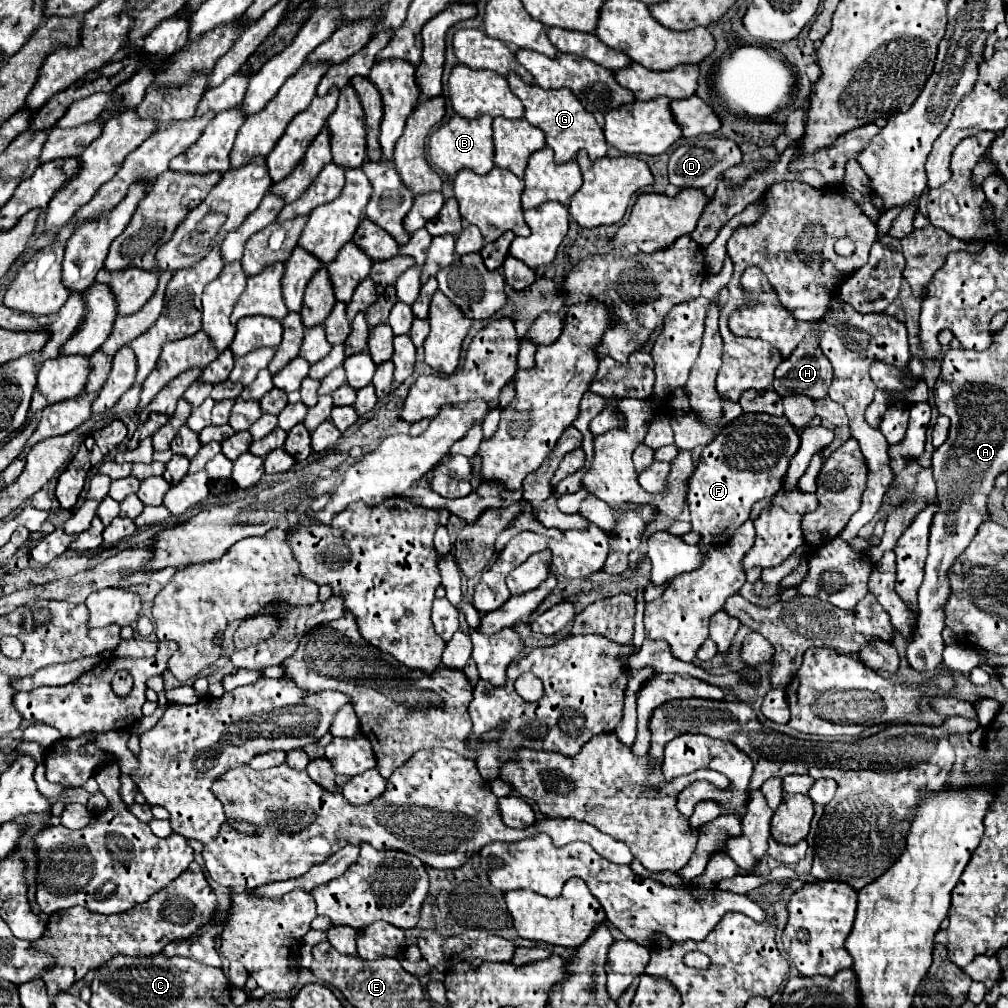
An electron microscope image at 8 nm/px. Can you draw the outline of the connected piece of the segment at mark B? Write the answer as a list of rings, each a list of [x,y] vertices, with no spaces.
[[[451,116],[451,120],[445,126],[439,126],[431,138],[429,138],[429,158],[431,162],[441,168],[445,174],[455,176],[461,168],[469,168],[477,174],[487,174],[493,164],[493,130],[491,130],[491,118],[479,116],[475,120],[465,120],[461,116]]]

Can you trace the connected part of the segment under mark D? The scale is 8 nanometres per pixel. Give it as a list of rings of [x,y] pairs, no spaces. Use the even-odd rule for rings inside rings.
[[[693,138],[693,140],[683,140],[681,146],[677,146],[669,158],[669,182],[677,190],[685,188],[705,188],[713,180],[719,180],[721,174],[729,166],[741,164],[741,150],[733,140],[723,140],[723,138]]]

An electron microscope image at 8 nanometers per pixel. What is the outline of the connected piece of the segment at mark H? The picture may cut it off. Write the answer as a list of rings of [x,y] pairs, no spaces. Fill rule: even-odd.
[[[809,334],[793,354],[775,370],[773,390],[779,396],[805,394],[813,400],[827,396],[833,380],[833,368],[819,348],[817,334]]]

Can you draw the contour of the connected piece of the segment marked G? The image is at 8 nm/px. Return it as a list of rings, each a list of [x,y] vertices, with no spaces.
[[[517,74],[507,76],[511,92],[523,102],[525,106],[525,120],[545,132],[547,146],[555,152],[555,162],[565,164],[577,156],[579,150],[585,150],[589,154],[589,160],[599,160],[607,154],[607,142],[603,136],[603,128],[597,124],[595,116],[589,114],[581,102],[573,96],[571,90],[543,90],[539,86],[525,84]]]

